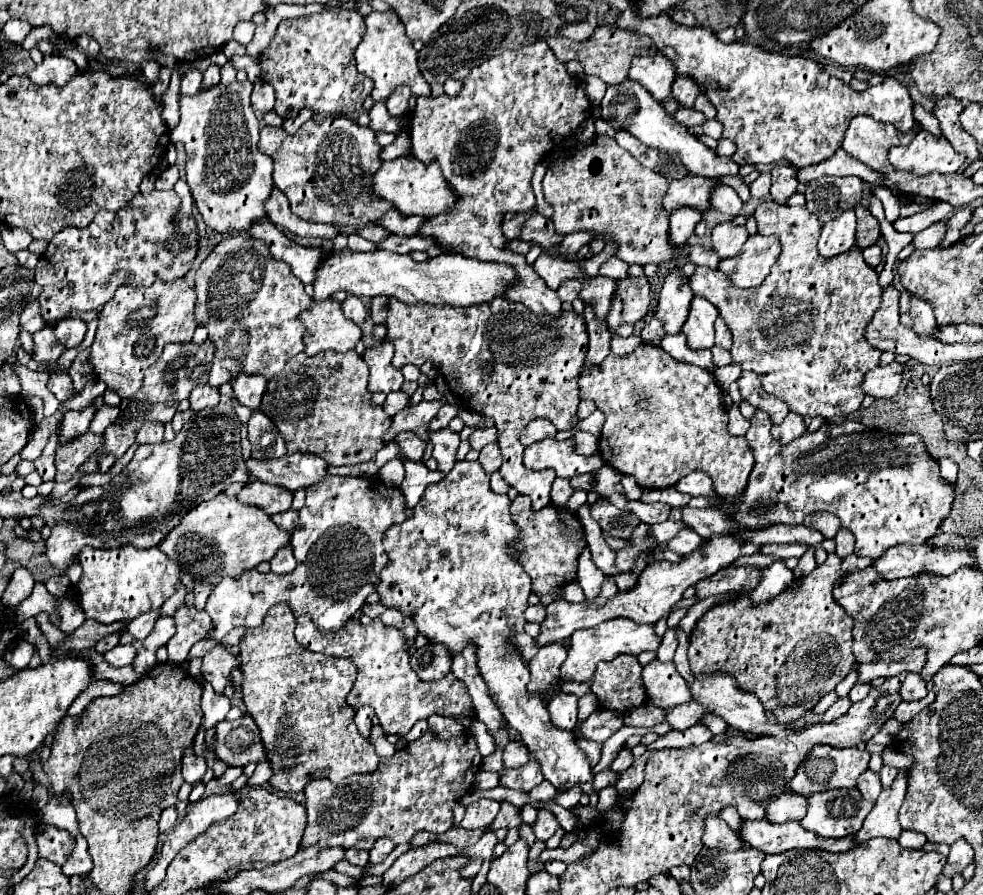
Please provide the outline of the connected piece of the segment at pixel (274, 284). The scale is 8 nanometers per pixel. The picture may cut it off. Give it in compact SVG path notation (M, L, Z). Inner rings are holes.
M248 234L224 238L200 264L194 290L198 294L196 322L208 328L210 340L216 344L210 386L220 388L240 372L272 378L288 358L304 350L304 326L298 314L310 306L312 298L304 292L304 284L292 274L290 266L270 256L266 242ZM238 324L244 326L246 334L234 346L232 330Z

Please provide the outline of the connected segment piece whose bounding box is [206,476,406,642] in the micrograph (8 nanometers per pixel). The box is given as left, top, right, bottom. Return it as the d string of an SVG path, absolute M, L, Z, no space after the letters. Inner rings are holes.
M324 476L322 482L316 482L306 490L306 504L300 510L300 520L292 534L292 540L296 540L300 548L296 570L290 574L274 574L274 572L262 574L258 570L250 570L240 578L222 578L222 582L214 586L206 604L206 612L214 622L210 640L220 642L222 636L226 636L236 626L254 628L262 624L266 610L282 602L286 602L292 608L296 618L310 614L314 618L314 624L322 632L342 628L352 618L352 614L360 606L364 606L368 594L372 594L380 582L380 572L388 562L386 550L382 546L386 530L392 524L402 524L404 520L406 520L406 504L404 504L402 492L394 486L386 486L380 478Z

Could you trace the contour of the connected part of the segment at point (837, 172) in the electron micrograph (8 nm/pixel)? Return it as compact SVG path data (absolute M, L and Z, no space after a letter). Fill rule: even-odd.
M838 148L832 158L826 158L820 164L812 164L812 166L798 170L798 180L802 184L808 184L810 180L820 178L820 176L858 176L864 182L882 186L880 174L874 174L874 170L870 170L866 164L846 154L842 148Z

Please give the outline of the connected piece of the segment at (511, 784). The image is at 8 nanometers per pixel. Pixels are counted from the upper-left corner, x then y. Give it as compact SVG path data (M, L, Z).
M530 758L528 764L524 764L522 768L504 770L504 772L500 774L500 786L524 790L524 792L530 792L530 790L532 790L534 786L538 786L542 780L544 780L544 776L542 776L542 770L540 770L536 758Z

